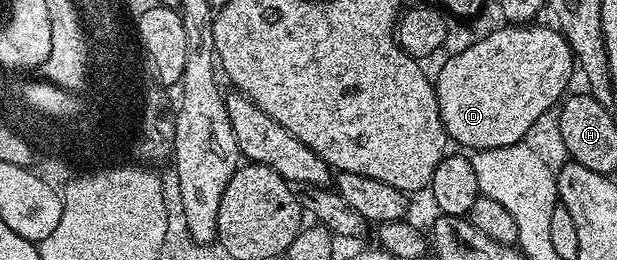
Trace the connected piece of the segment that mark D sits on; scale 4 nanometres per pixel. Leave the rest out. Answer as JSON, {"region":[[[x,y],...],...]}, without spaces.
{"region":[[[541,22],[534,23],[526,30],[502,26],[490,36],[474,39],[473,42],[470,48],[455,53],[442,66],[441,73],[435,76],[439,114],[446,137],[452,143],[454,140],[455,143],[469,148],[465,150],[498,148],[522,143],[528,136],[532,124],[541,115],[548,113],[557,99],[560,101],[566,95],[565,87],[573,76],[573,68],[575,72],[573,49],[556,27],[544,28]]]}

